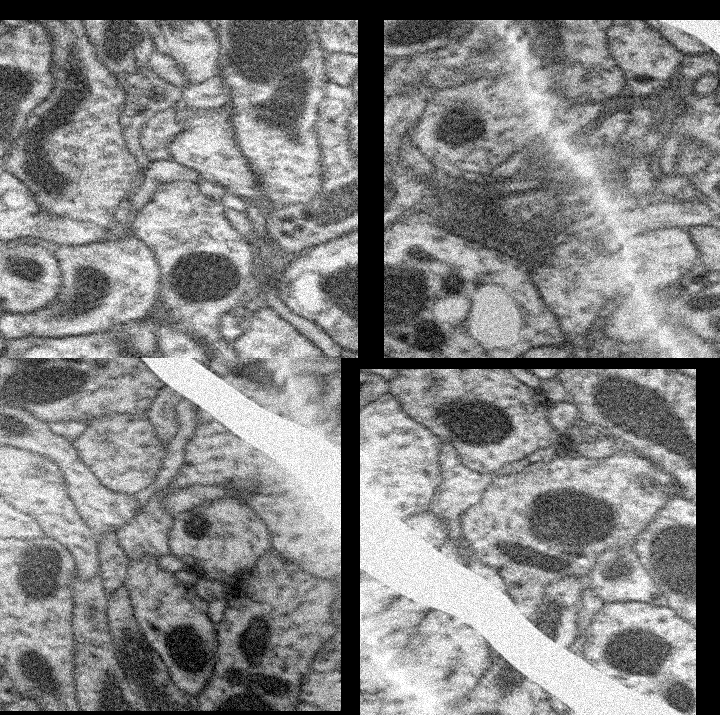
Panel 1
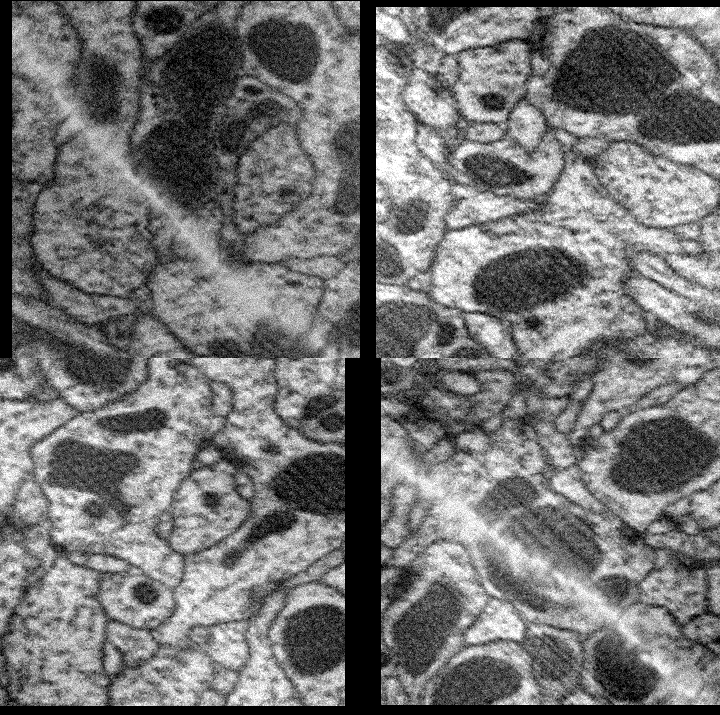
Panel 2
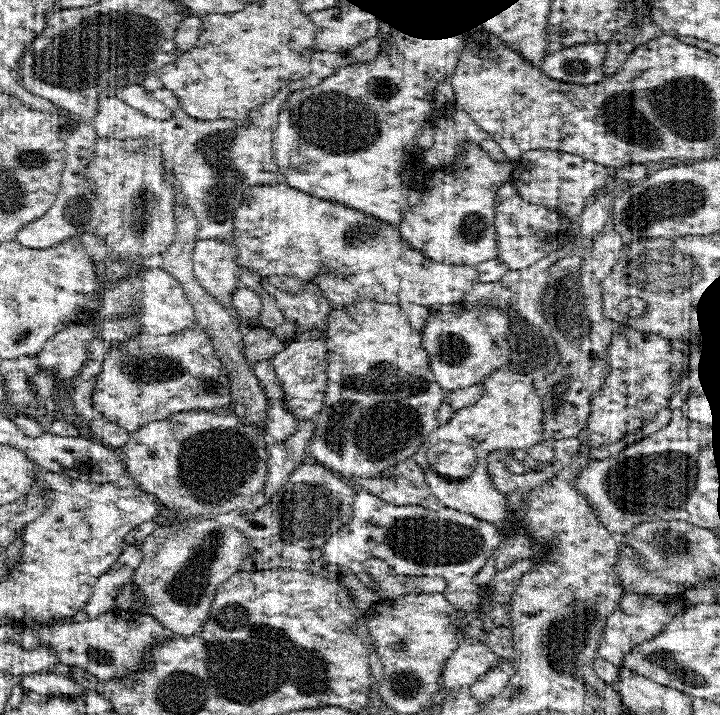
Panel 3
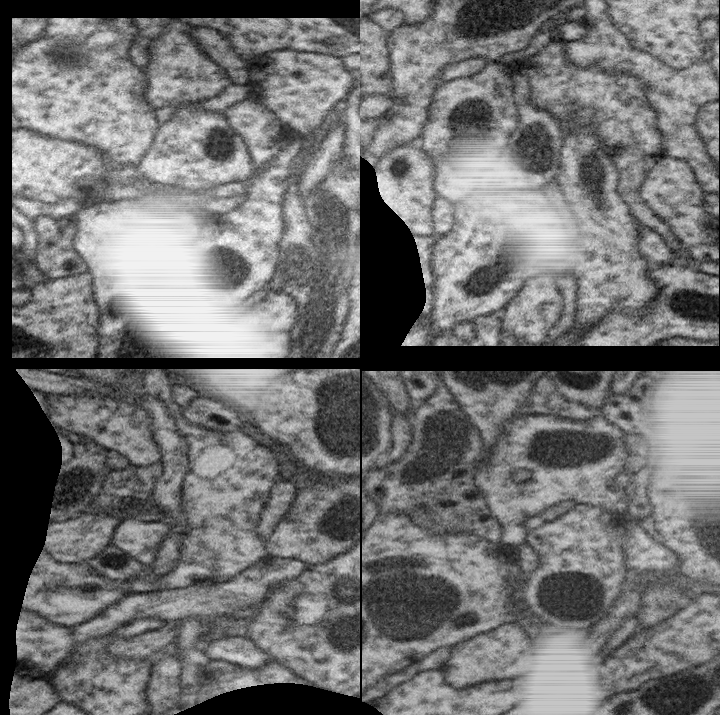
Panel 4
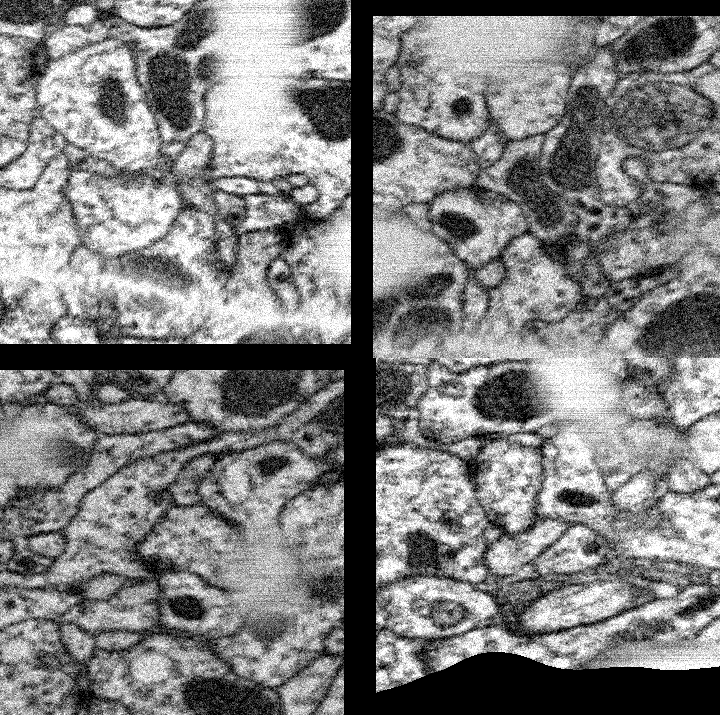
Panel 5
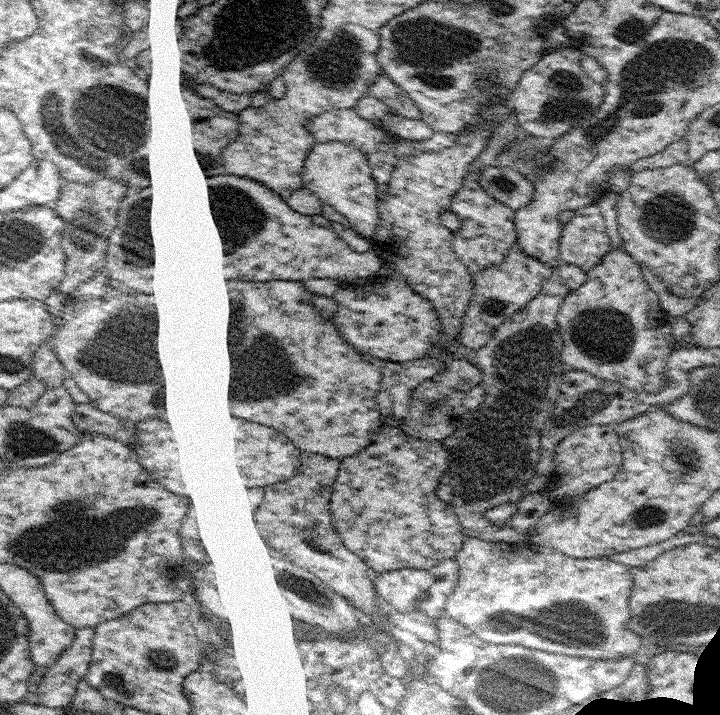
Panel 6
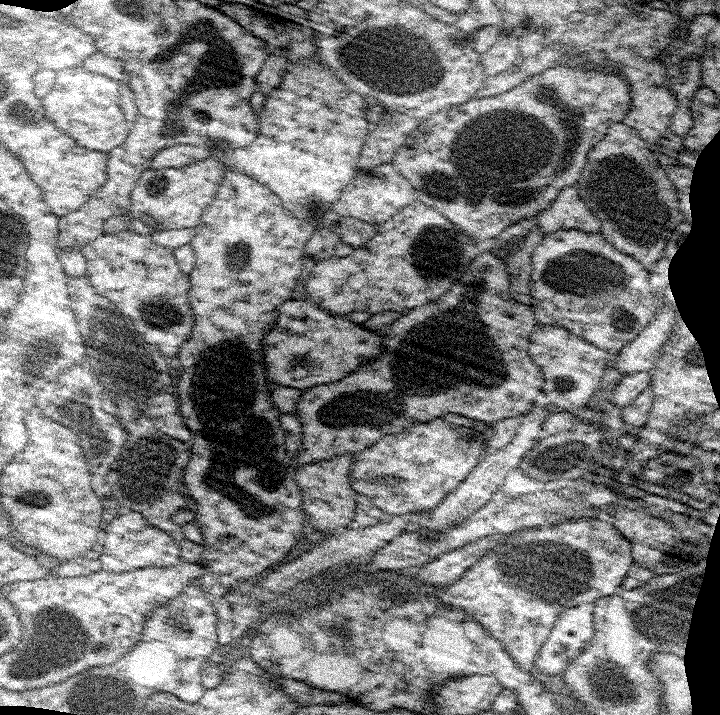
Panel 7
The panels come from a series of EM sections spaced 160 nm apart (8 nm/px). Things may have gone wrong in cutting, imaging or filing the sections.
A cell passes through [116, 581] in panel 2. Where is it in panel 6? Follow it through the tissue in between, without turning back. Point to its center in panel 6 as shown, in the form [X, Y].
[514, 190]

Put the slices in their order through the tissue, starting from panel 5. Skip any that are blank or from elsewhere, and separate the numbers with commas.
5, 3, 4, 1, 7, 2, 6

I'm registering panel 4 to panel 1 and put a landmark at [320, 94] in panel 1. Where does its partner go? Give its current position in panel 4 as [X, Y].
[454, 403]

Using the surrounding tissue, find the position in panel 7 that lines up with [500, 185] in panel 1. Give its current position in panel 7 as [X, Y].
[439, 515]

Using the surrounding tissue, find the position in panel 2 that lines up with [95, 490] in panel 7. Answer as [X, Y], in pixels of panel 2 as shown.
[229, 186]

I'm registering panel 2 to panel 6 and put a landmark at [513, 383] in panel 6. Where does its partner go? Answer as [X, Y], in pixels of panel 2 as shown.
[193, 97]

